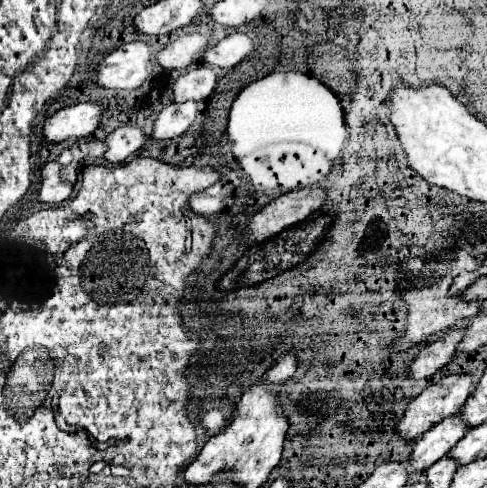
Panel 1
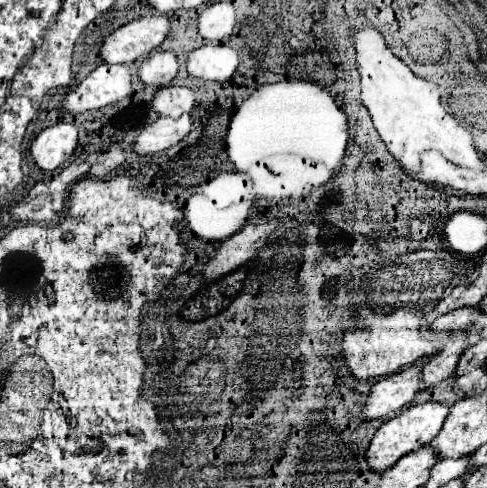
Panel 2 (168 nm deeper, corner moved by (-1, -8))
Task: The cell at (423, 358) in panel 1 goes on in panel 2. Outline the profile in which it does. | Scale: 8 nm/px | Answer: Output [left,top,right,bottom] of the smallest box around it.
[360,366,420,420]

